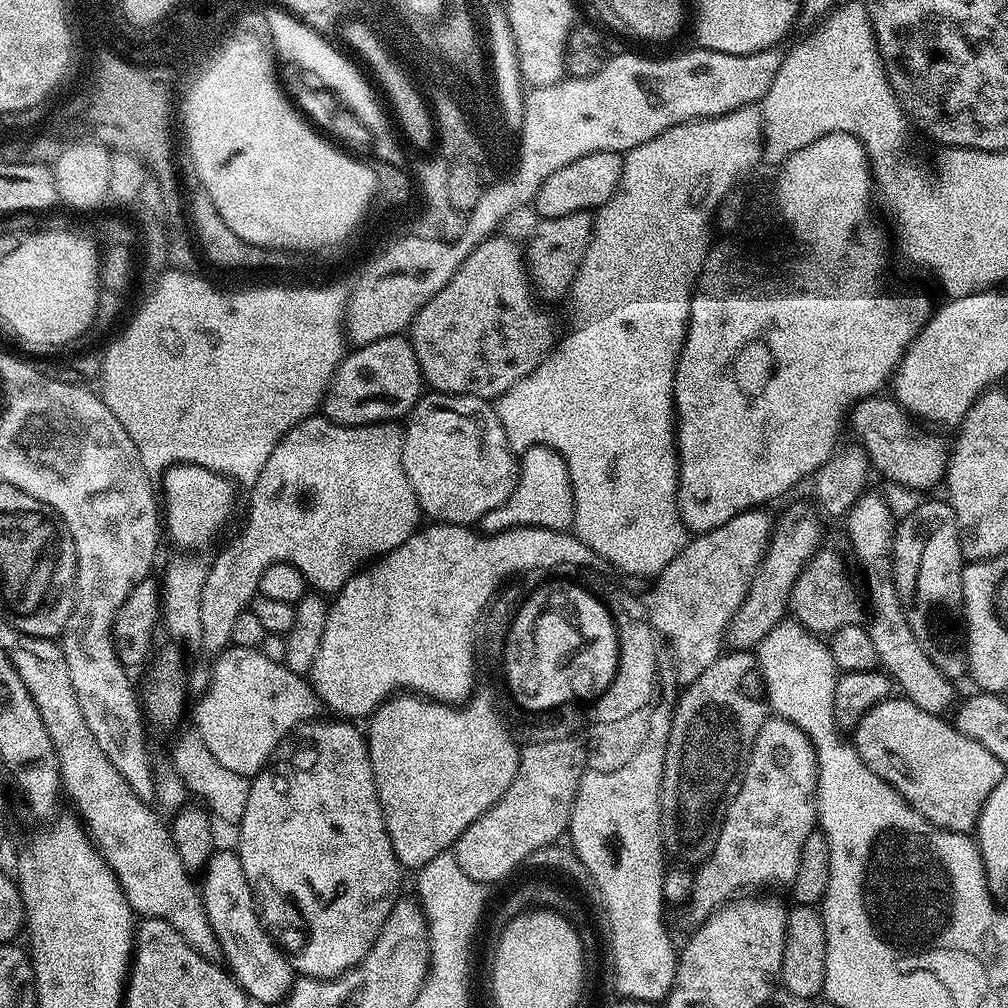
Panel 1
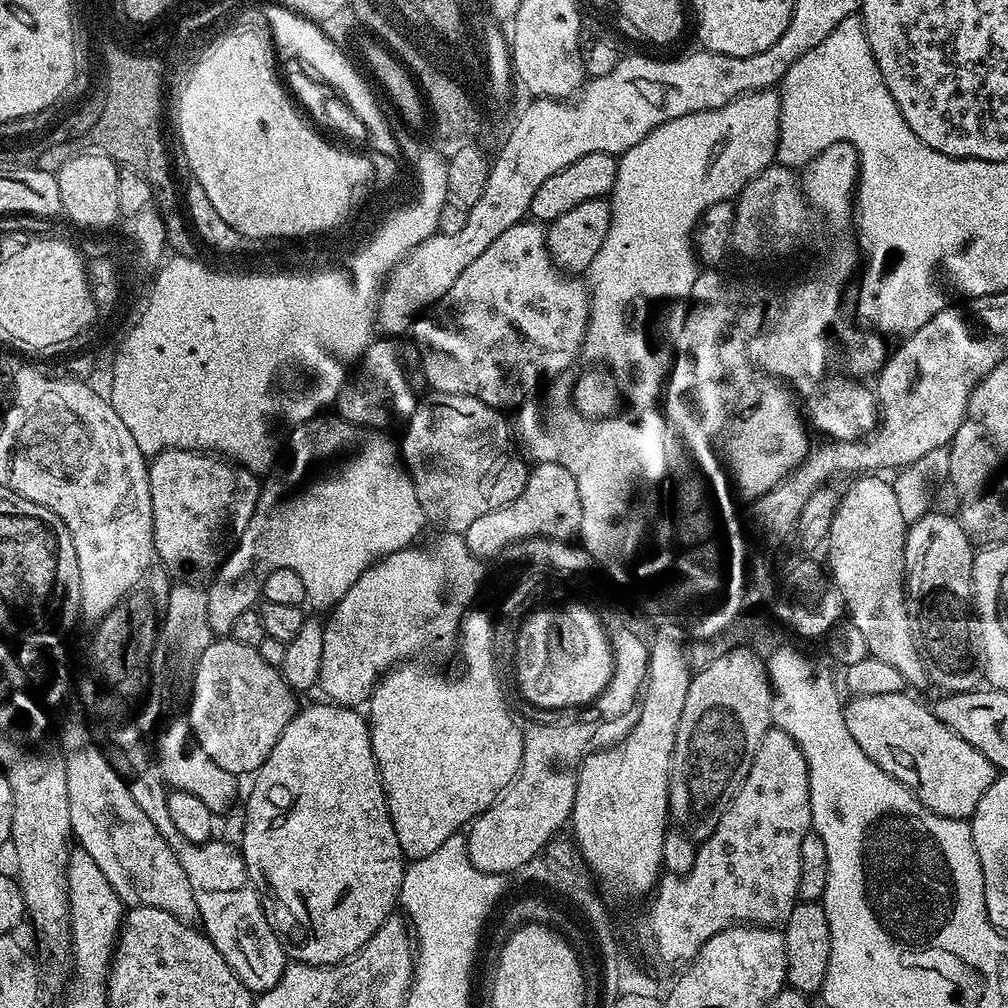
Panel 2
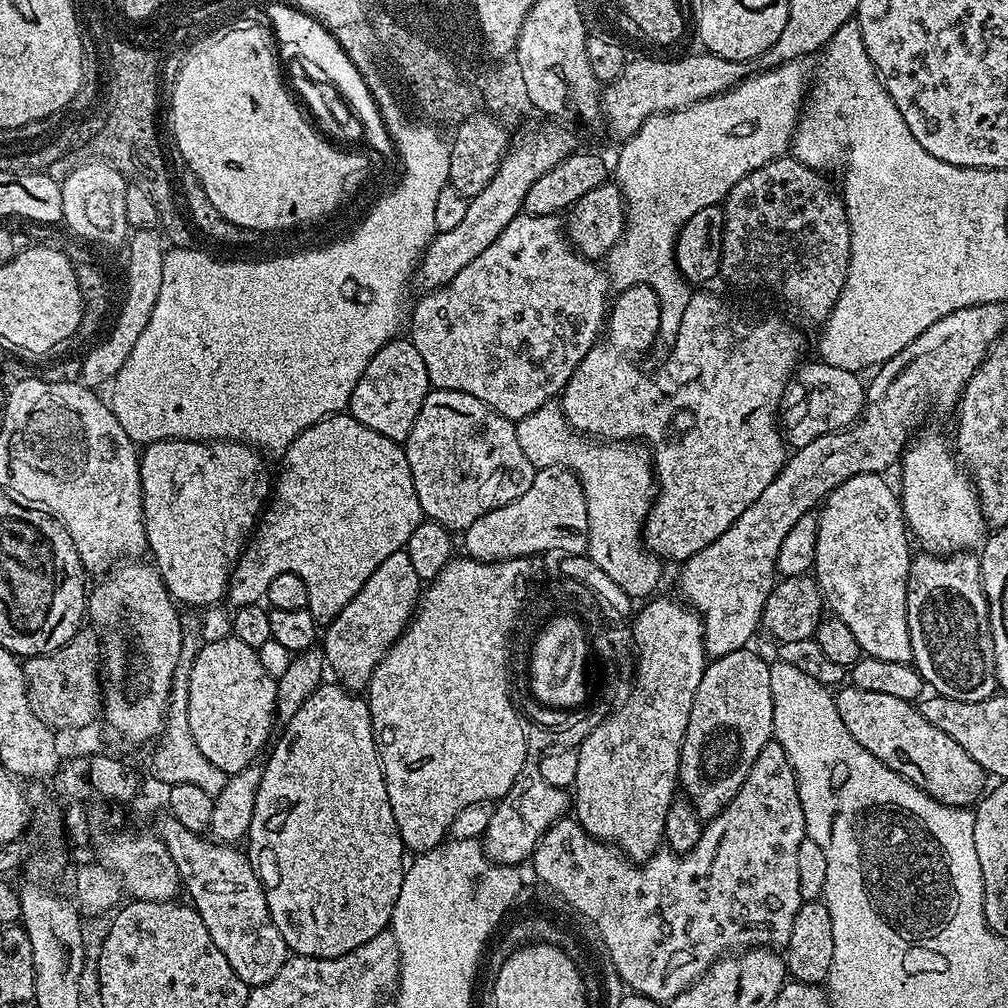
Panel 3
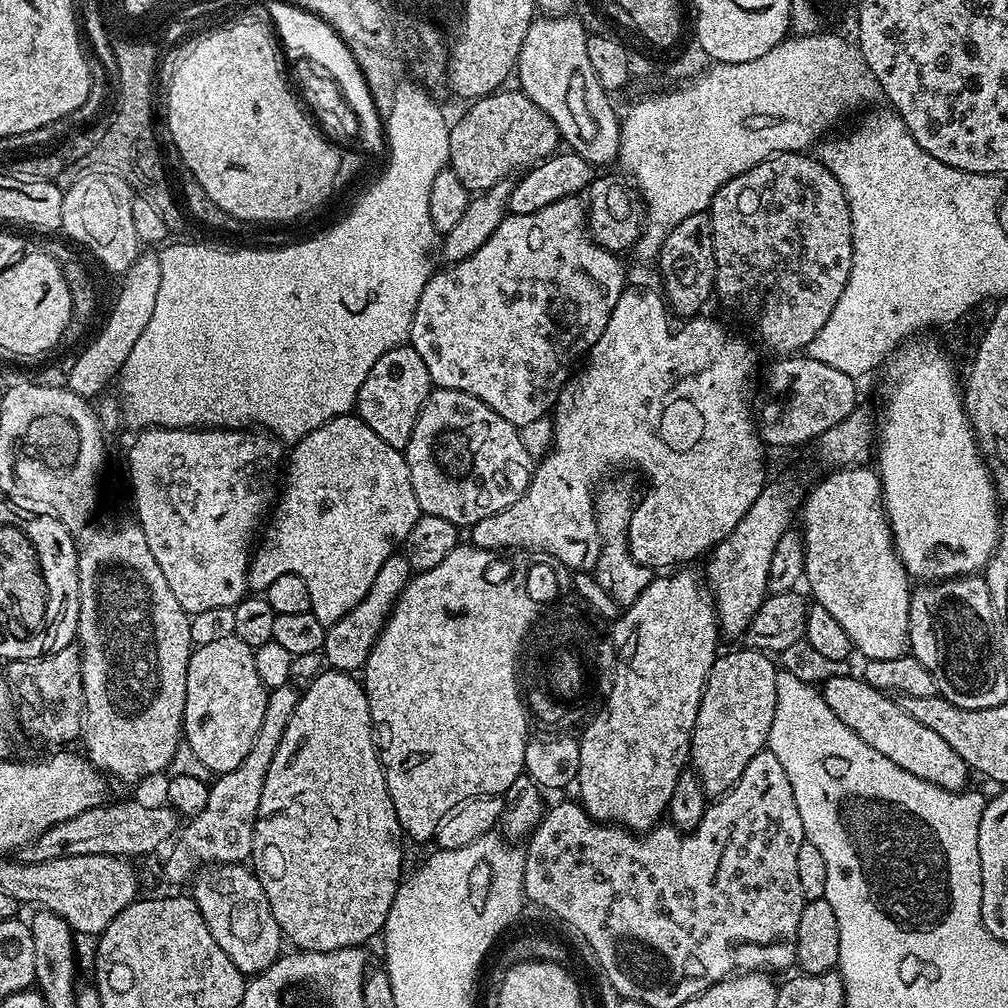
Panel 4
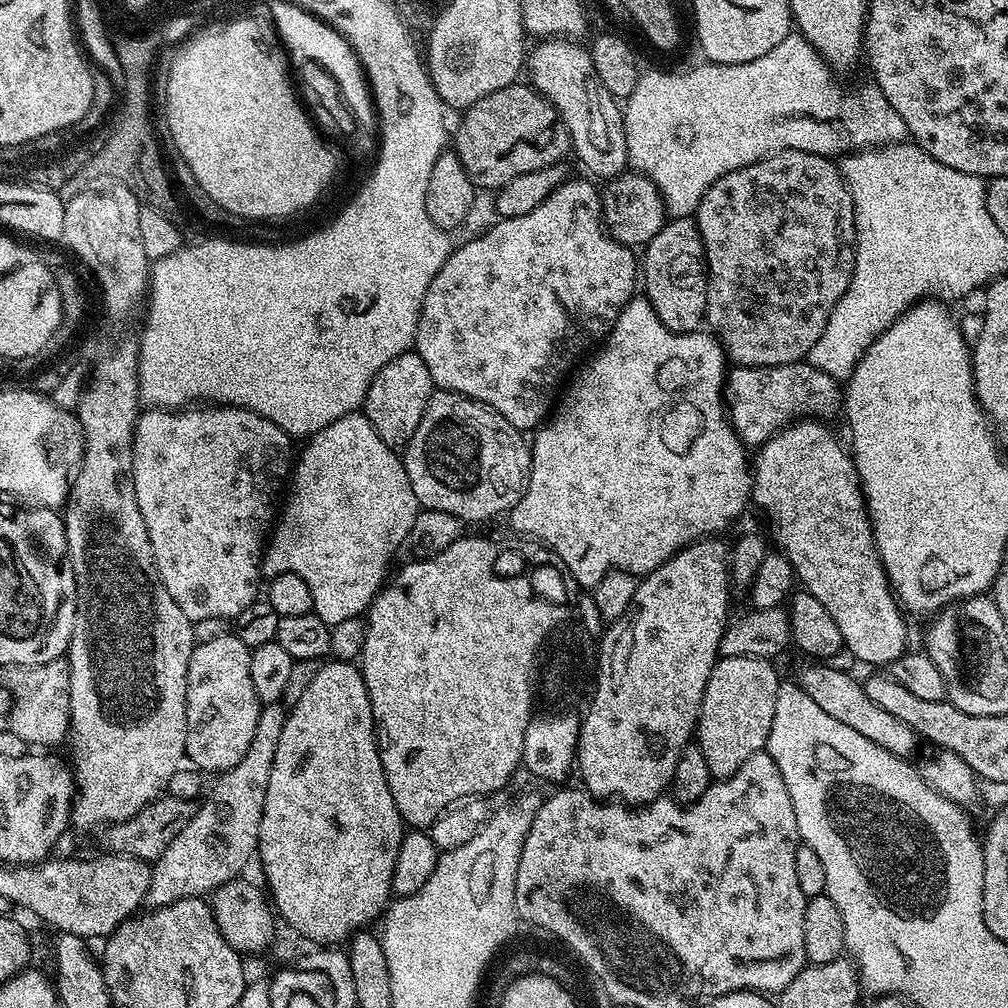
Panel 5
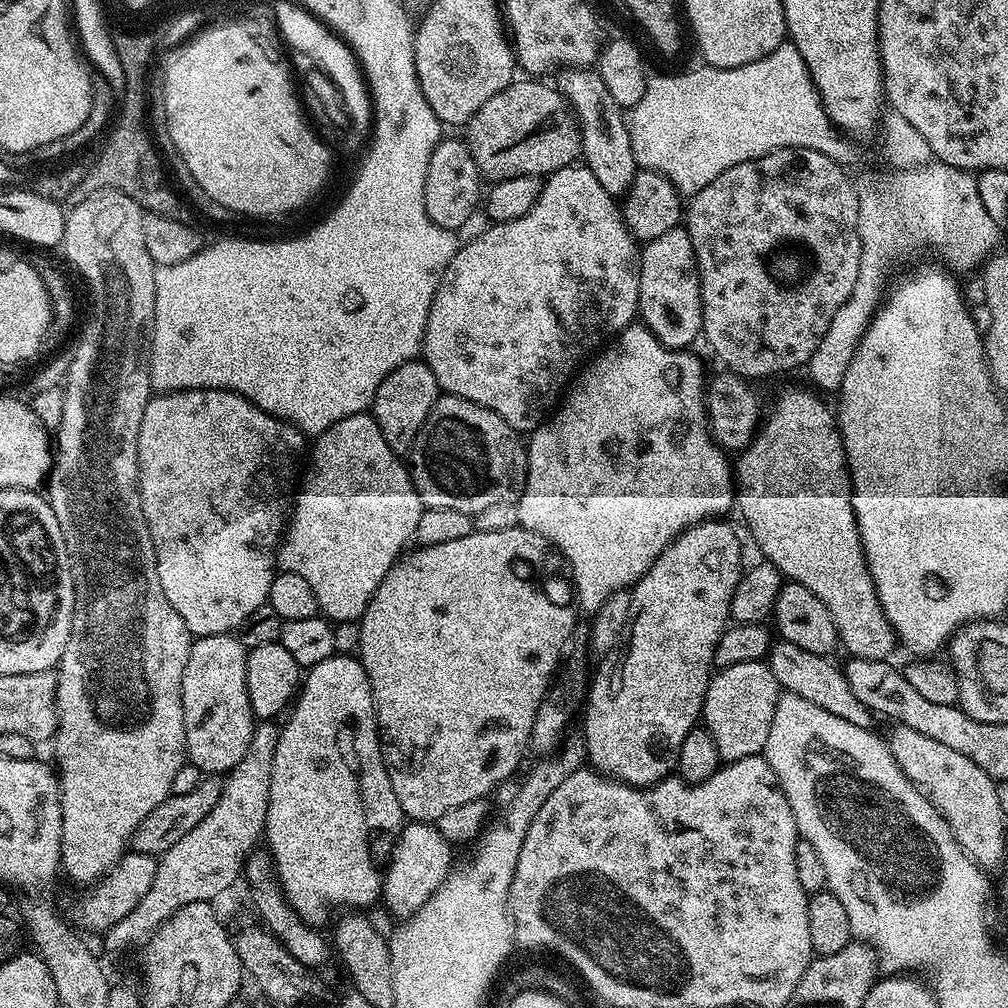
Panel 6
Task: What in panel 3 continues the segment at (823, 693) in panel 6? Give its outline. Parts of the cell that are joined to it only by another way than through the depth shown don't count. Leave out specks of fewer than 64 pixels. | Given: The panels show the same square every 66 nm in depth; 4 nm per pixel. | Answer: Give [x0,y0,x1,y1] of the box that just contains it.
[835,686,986,808]

